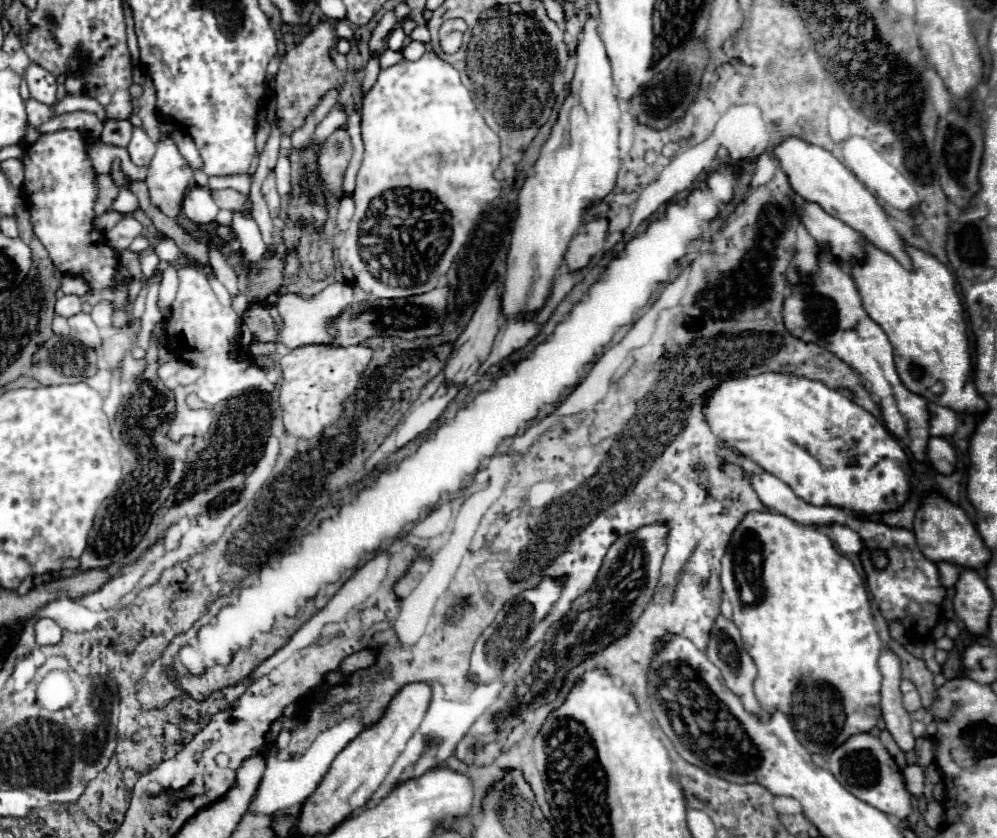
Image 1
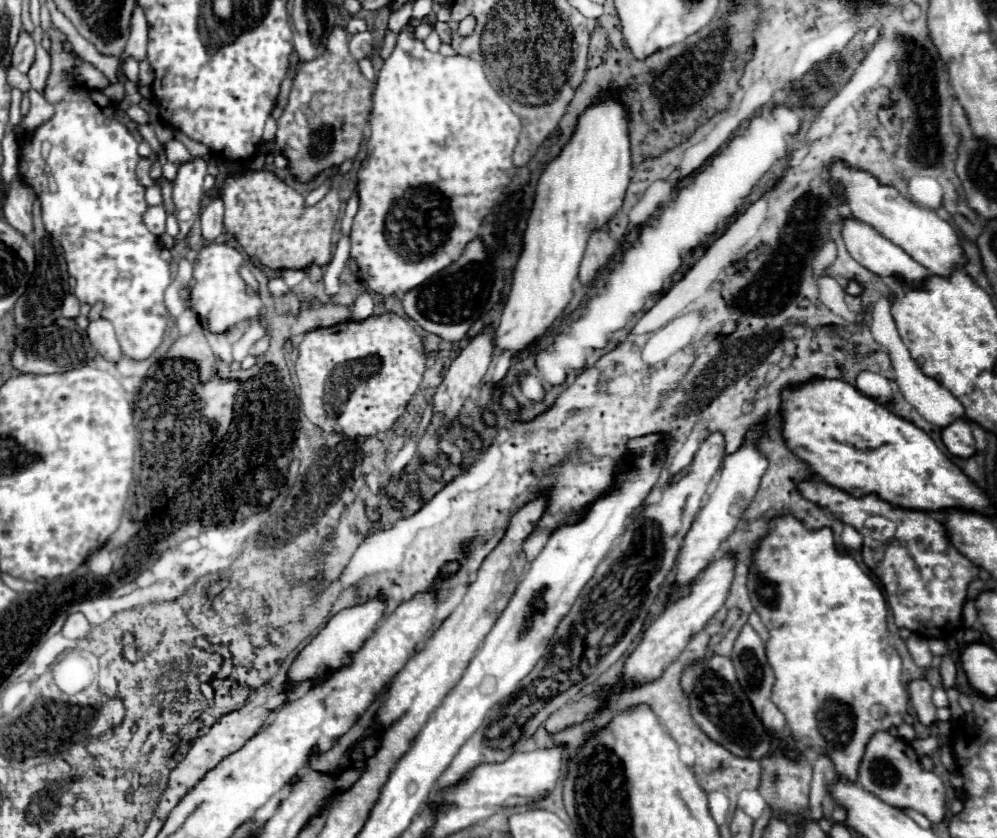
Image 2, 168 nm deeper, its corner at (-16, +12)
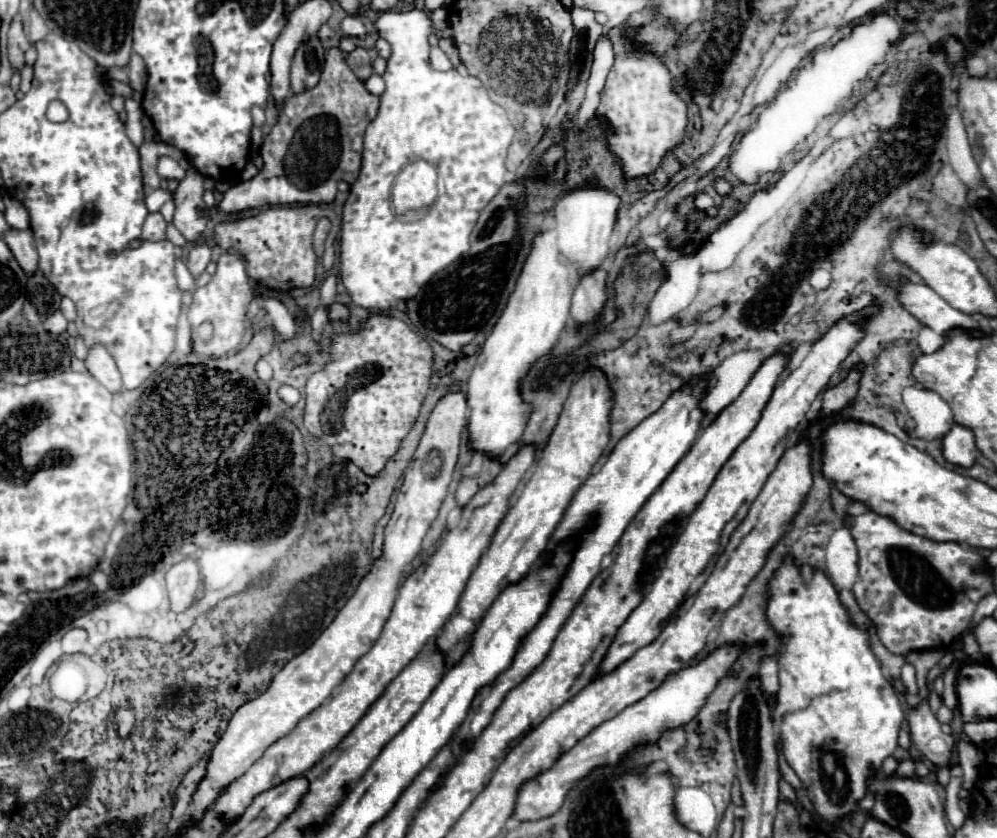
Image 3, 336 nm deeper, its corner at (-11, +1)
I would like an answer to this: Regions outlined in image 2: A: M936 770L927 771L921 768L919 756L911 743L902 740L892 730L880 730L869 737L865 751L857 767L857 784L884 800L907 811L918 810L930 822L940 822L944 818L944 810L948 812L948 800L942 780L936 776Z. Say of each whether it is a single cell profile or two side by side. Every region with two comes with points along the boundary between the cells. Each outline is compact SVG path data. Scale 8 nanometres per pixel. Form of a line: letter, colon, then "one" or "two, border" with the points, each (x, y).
A: one

